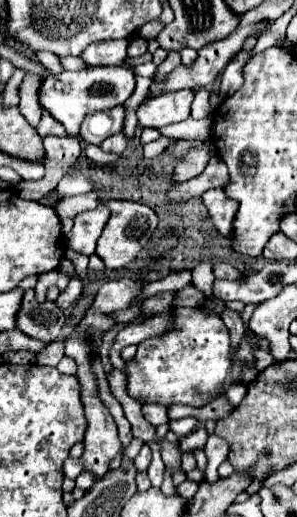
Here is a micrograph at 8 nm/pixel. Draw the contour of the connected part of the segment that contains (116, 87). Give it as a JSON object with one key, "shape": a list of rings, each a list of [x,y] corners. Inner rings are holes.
{"shape":[[[88,67],[86,71],[64,71],[60,75],[48,75],[38,91],[40,105],[50,111],[64,127],[68,135],[78,135],[80,123],[88,113],[108,111],[122,105],[134,91],[134,71],[128,67]]]}

